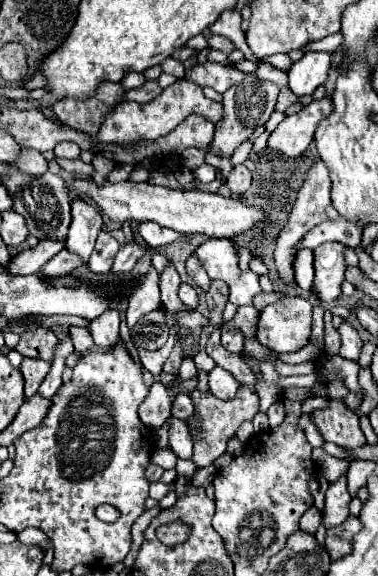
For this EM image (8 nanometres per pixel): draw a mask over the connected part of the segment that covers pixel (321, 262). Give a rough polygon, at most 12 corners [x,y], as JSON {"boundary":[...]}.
{"boundary":[[340,243],[314,249],[314,287],[322,303],[340,297],[344,251]]}

